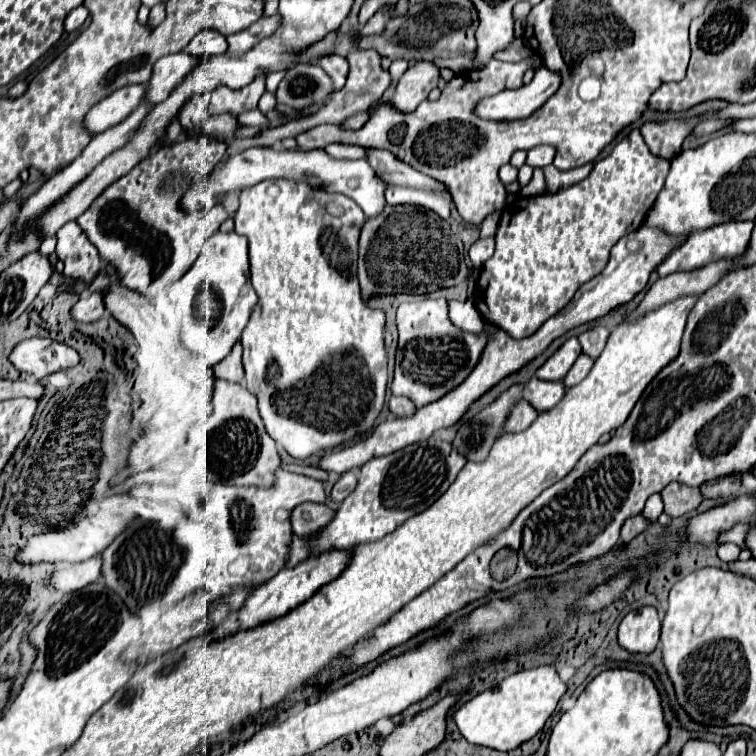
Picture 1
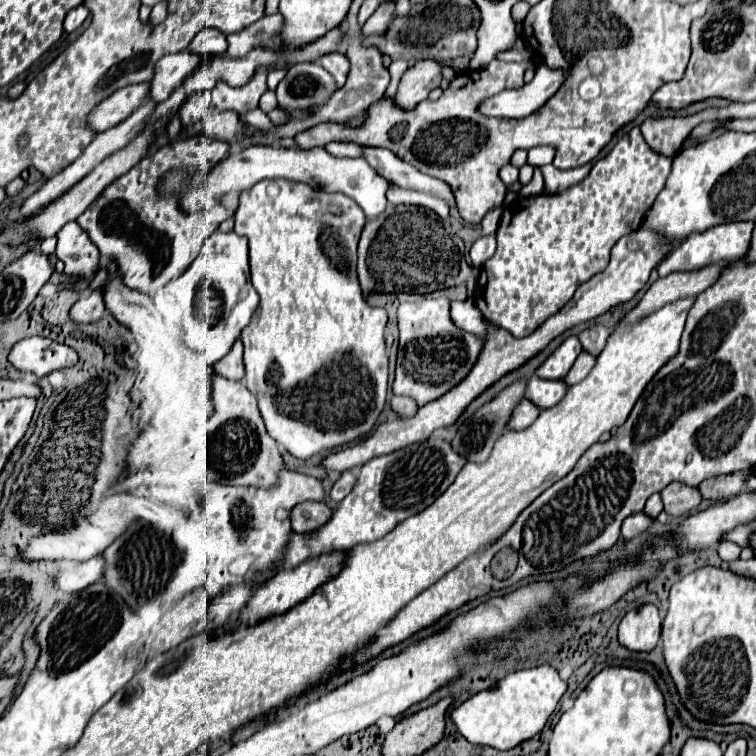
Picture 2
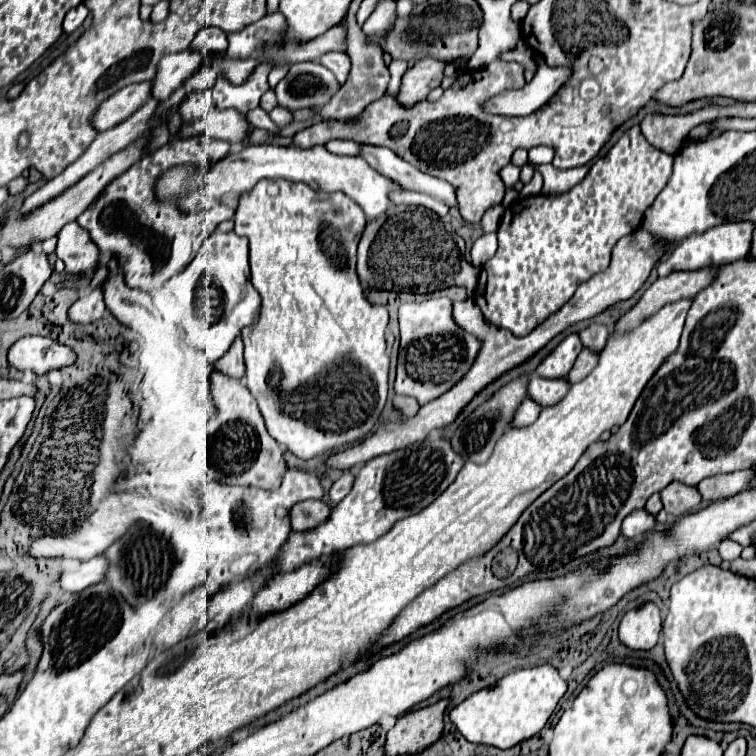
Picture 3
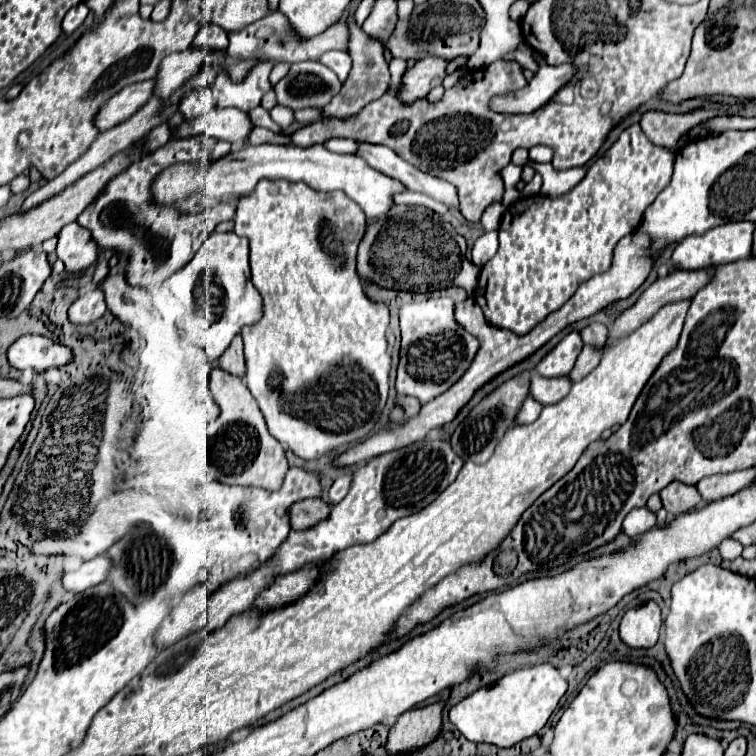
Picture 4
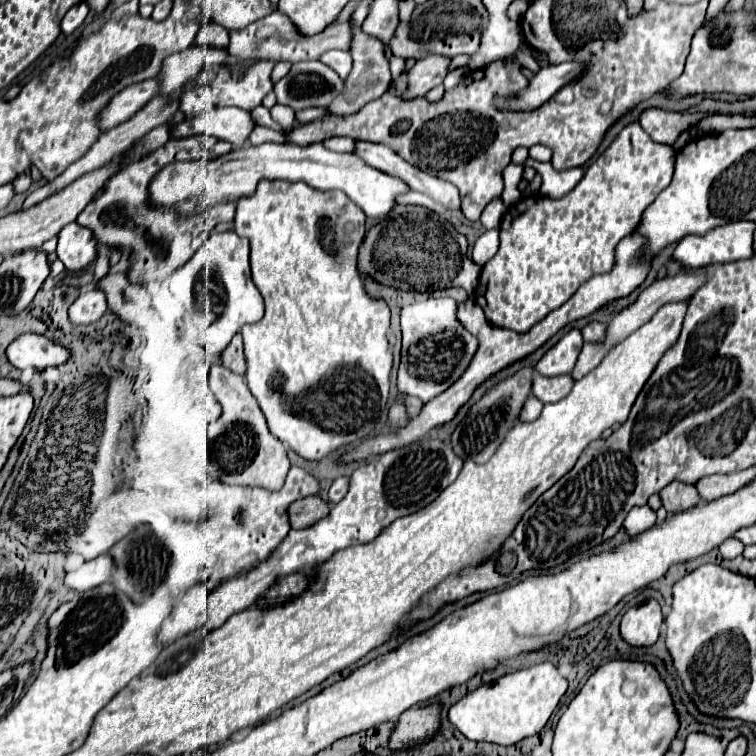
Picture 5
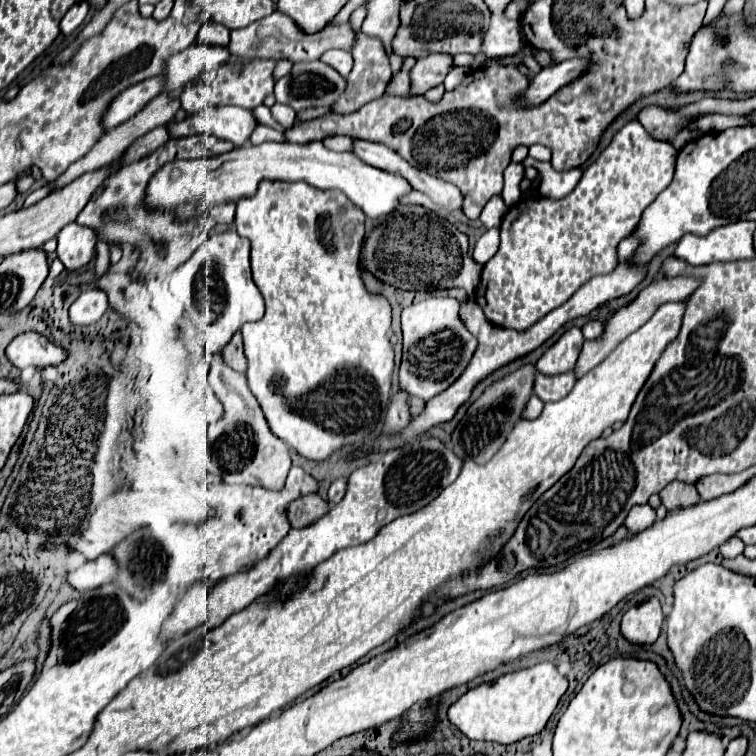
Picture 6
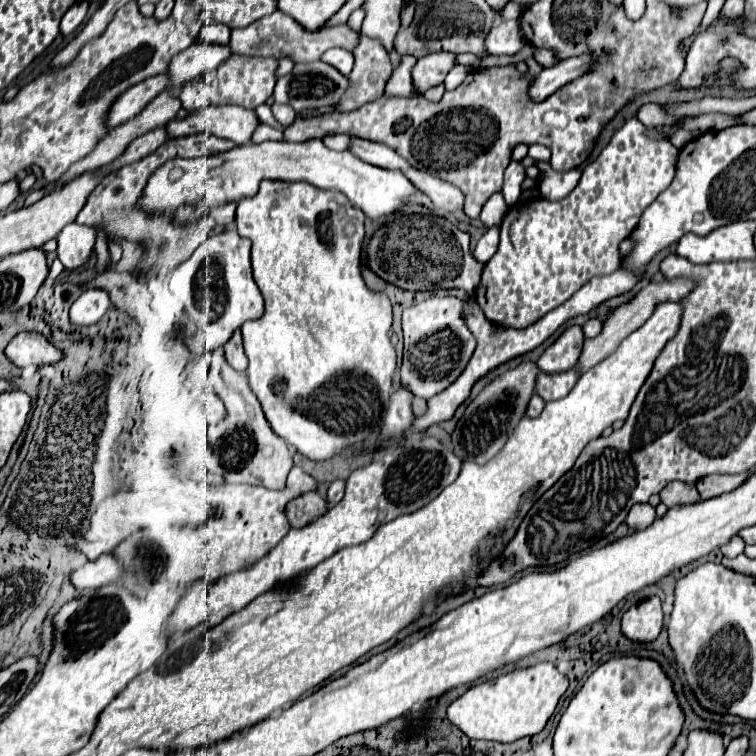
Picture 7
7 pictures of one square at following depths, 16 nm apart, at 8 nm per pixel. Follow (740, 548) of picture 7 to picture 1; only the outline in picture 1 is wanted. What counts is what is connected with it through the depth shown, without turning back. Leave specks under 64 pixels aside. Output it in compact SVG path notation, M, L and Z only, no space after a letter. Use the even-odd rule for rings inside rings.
M722 544L718 548L718 558L722 562L734 562L734 560L738 560L738 554L740 554L740 548L736 544Z

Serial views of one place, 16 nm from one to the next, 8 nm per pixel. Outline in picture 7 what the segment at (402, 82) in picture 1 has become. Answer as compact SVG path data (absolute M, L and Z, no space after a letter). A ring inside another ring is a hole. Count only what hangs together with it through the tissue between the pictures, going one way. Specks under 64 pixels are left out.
M434 52L416 62L412 68L412 86L414 94L424 94L428 88L438 86L444 82L444 76L454 66L454 54Z

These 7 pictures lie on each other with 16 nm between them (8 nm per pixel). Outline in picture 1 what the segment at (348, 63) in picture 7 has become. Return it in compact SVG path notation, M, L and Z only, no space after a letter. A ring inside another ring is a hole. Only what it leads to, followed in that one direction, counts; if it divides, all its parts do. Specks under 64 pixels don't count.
M326 56L320 58L318 64L320 68L324 68L324 72L328 72L328 76L332 76L332 86L334 86L332 92L338 92L344 86L348 76L348 60L340 56Z

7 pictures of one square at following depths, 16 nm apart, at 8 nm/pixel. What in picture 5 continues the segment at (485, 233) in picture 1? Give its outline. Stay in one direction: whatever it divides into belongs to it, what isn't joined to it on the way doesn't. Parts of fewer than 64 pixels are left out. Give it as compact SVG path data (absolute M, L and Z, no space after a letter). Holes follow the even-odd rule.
M494 200L494 202L490 202L488 204L488 208L482 212L482 218L480 218L480 222L482 222L482 226L486 228L486 230L492 230L492 228L498 228L500 226L500 218L502 218L502 214L504 214L504 204L502 204L502 200Z

